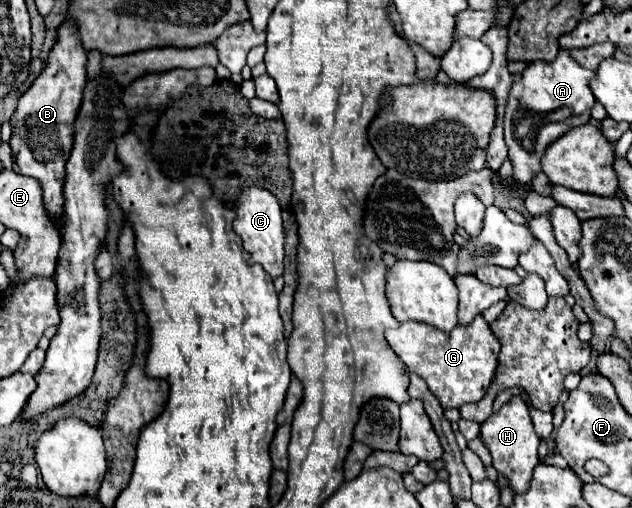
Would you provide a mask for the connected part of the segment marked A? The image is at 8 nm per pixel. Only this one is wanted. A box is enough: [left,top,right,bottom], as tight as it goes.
[503,48,595,188]

